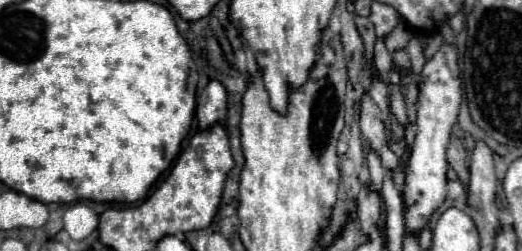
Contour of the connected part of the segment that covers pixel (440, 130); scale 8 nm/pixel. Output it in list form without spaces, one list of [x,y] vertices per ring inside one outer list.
[[[443,44],[441,50],[427,60],[421,70],[419,82],[419,98],[417,98],[417,136],[411,148],[411,156],[407,160],[405,170],[405,186],[403,186],[403,218],[405,230],[409,234],[419,234],[431,214],[439,210],[447,196],[447,146],[451,138],[453,124],[457,122],[461,104],[461,80],[459,80],[459,64],[457,64],[457,48]]]

